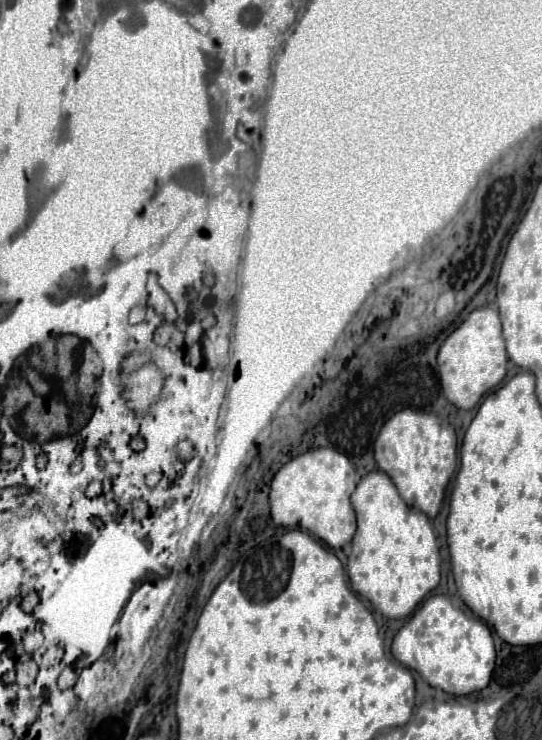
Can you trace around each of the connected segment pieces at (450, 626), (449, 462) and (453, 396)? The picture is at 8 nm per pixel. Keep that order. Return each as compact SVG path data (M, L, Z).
M446 595L428 597L396 633L390 651L394 659L418 671L432 687L440 687L452 695L468 695L484 689L492 679L496 659L488 625L476 617L468 617Z
M402 409L394 413L380 429L374 441L374 459L378 467L390 475L400 497L430 519L436 517L444 489L456 469L456 433L454 427L434 413Z
M492 307L474 309L440 345L438 375L440 385L450 403L458 409L472 409L484 393L496 387L506 375L508 355L504 349L502 325L498 311Z

